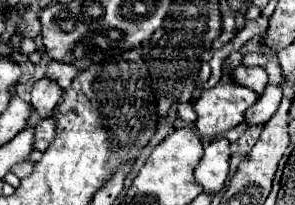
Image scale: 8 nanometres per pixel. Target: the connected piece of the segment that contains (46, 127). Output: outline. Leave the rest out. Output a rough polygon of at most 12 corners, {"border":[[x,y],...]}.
{"border":[[46,118],[34,126],[34,150],[44,152],[56,124]]}

